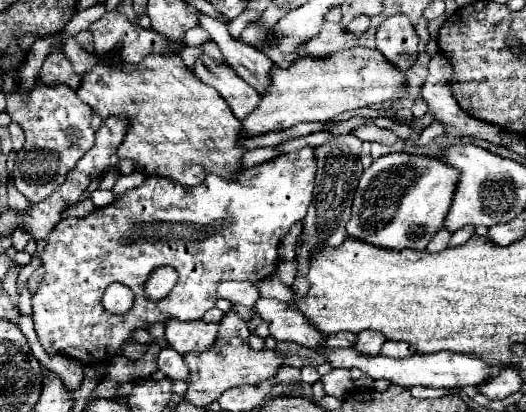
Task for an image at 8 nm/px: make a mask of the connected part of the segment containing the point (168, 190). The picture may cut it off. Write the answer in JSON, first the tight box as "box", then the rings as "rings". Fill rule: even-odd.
{"box":[33,147,317,366],"rings":[[[307,147],[305,153],[287,153],[271,161],[259,163],[249,169],[241,169],[235,177],[221,179],[221,175],[207,175],[205,183],[197,187],[183,187],[169,177],[151,175],[141,187],[117,197],[111,205],[95,209],[87,217],[63,219],[47,237],[47,249],[41,257],[45,267],[45,279],[33,295],[33,323],[43,349],[49,355],[61,353],[75,357],[84,366],[115,357],[123,341],[131,339],[131,331],[137,327],[147,329],[153,323],[165,323],[175,317],[181,321],[201,319],[207,309],[215,307],[215,289],[219,281],[249,281],[259,283],[271,277],[277,269],[275,251],[289,231],[289,227],[305,219],[307,207],[313,201],[313,183],[317,173],[315,147]],[[171,265],[179,271],[175,289],[161,301],[147,301],[143,295],[143,283],[153,267]],[[109,283],[123,283],[133,289],[135,303],[123,315],[113,315],[103,309],[101,297]]]}

